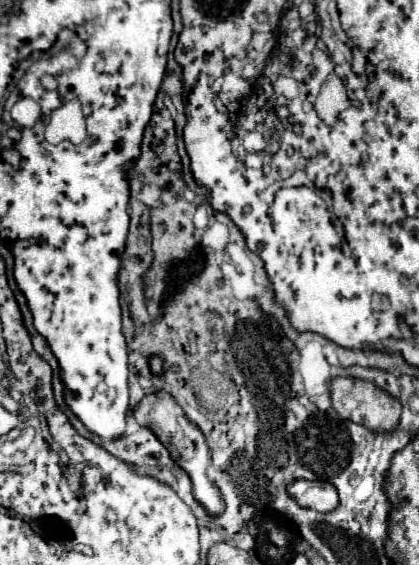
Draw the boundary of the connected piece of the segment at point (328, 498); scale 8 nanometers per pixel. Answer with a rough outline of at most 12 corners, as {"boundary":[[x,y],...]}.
{"boundary":[[297,479],[289,493],[299,505],[333,511],[337,489],[327,481]]}

